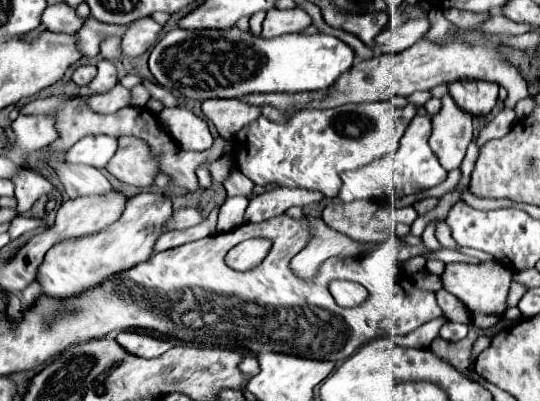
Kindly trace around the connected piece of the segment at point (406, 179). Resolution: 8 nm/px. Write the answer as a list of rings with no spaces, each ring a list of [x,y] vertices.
[[[417,115],[415,121],[411,121],[401,141],[401,147],[395,153],[375,159],[371,165],[365,165],[363,169],[343,171],[339,175],[343,181],[339,195],[337,195],[339,201],[351,203],[355,199],[376,199],[392,202],[399,197],[419,193],[419,191],[425,191],[429,187],[443,183],[447,179],[447,171],[441,167],[437,155],[429,149],[429,143],[427,143],[429,135],[431,135],[431,119],[425,115],[423,117]]]

